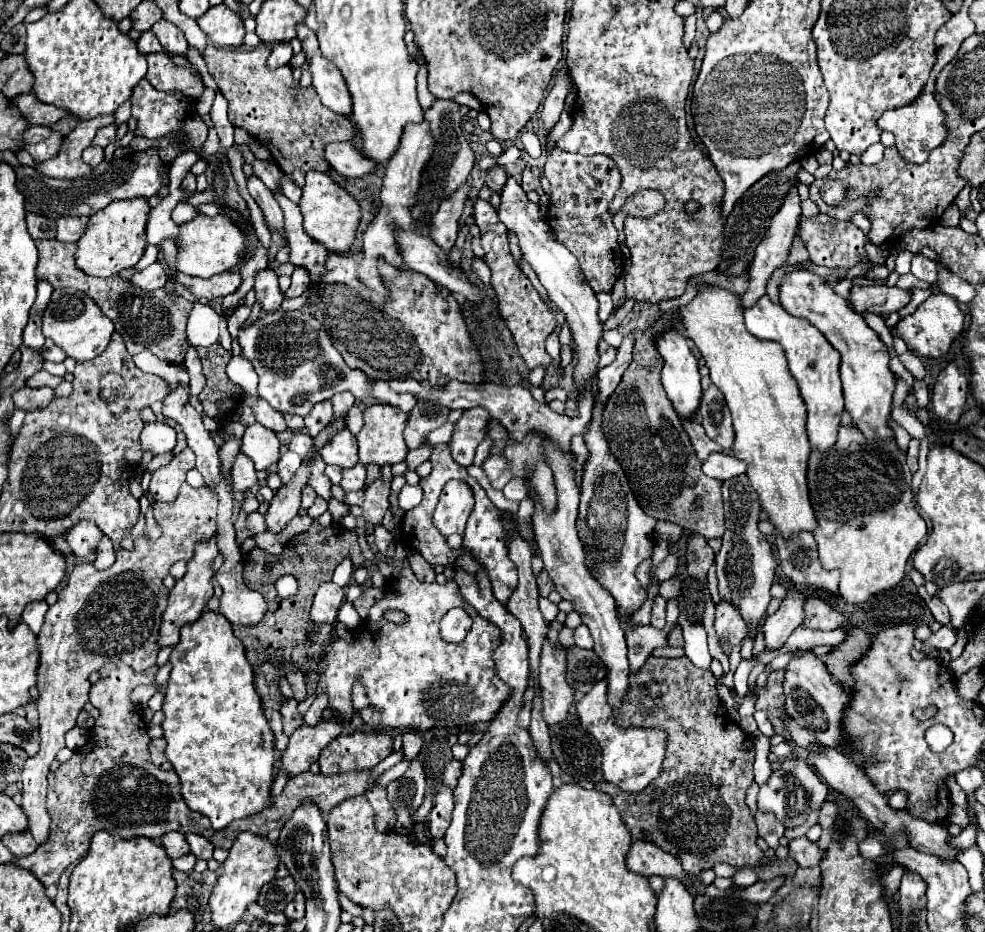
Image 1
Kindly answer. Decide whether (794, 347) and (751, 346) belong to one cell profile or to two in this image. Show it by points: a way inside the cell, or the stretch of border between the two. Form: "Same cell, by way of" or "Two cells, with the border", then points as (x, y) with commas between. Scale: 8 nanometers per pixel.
Two cells, with the border (743, 309), (744, 324), (756, 338), (771, 340), (784, 347), (790, 372), (798, 383), (801, 397), (804, 399), (807, 408), (807, 426)

